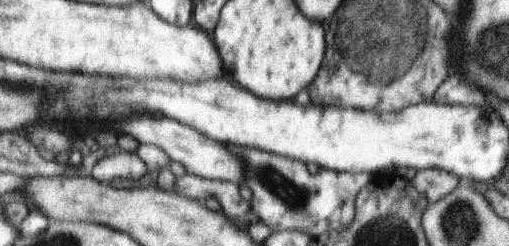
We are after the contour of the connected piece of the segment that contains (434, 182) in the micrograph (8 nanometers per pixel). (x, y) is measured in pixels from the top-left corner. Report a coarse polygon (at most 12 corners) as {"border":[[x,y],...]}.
{"border":[[438,168],[416,171],[415,190],[429,203],[453,192],[460,178]]}

